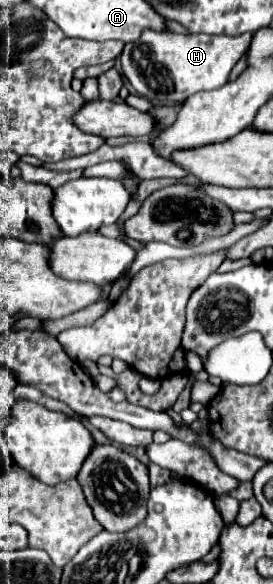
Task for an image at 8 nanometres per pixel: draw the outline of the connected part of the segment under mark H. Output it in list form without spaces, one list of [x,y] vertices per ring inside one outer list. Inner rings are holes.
[[[144,31],[138,41],[126,43],[120,63],[122,63],[122,73],[128,77],[132,87],[136,89],[138,95],[146,97],[152,103],[160,105],[174,105],[186,101],[190,95],[198,91],[208,91],[208,89],[218,89],[228,81],[228,75],[232,67],[242,59],[242,55],[250,47],[250,33],[242,33],[236,37],[226,37],[226,35],[180,35],[172,31]]]

